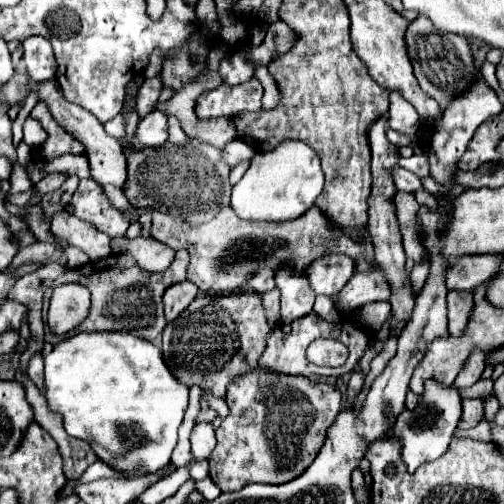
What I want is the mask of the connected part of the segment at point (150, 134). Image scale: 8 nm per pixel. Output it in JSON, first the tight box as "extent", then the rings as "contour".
{"extent":[136,110,168,146],"contour":[[[156,110],[140,120],[136,138],[144,146],[162,146],[168,140],[168,120],[166,114]]]}

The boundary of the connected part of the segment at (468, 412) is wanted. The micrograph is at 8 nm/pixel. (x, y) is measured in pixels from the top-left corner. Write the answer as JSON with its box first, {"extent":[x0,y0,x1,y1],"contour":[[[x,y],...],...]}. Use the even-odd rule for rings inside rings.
{"extent":[458,398,484,430],"contour":[[[464,398],[462,400],[462,416],[458,420],[460,430],[474,428],[484,418],[484,404],[480,398]]]}

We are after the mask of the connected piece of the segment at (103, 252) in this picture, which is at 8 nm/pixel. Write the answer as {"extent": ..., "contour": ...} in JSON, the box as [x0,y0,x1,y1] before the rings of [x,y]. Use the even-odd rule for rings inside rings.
{"extent":[50,210,110,260],"contour":[[[66,210],[58,212],[52,218],[50,230],[56,238],[66,240],[70,246],[82,248],[90,256],[90,260],[110,256],[110,238],[96,230],[94,226],[90,226],[88,222],[82,222],[76,216],[66,214]]]}

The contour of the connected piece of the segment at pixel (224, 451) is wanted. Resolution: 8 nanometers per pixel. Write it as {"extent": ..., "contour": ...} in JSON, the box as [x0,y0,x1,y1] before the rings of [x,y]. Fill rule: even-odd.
{"extent":[210,370,342,492],"contour":[[[252,370],[228,386],[226,402],[230,416],[226,416],[216,430],[218,444],[210,458],[210,478],[224,492],[242,490],[250,482],[284,484],[298,478],[320,452],[326,428],[342,410],[342,394],[336,386],[326,382],[312,382],[310,378],[282,378],[282,374],[266,374],[266,370]]]}

